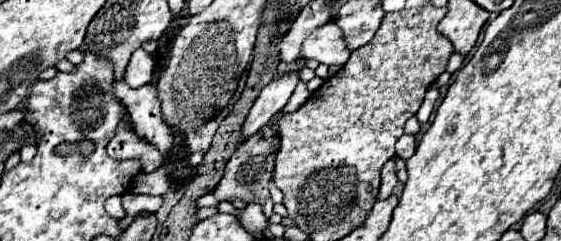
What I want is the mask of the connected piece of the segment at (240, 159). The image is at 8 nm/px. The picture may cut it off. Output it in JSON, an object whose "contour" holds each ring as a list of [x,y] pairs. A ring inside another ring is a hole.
{"contour":[[[260,133],[252,135],[248,141],[244,141],[240,145],[240,149],[236,149],[236,153],[232,153],[224,177],[220,181],[220,185],[216,187],[214,195],[218,201],[232,201],[232,199],[242,199],[244,203],[262,203],[264,205],[264,215],[270,217],[272,215],[272,199],[268,193],[268,183],[272,177],[272,169],[274,169],[274,155],[270,155],[270,149],[278,143],[278,139],[274,139],[272,143],[266,143],[264,139],[260,139]]]}

